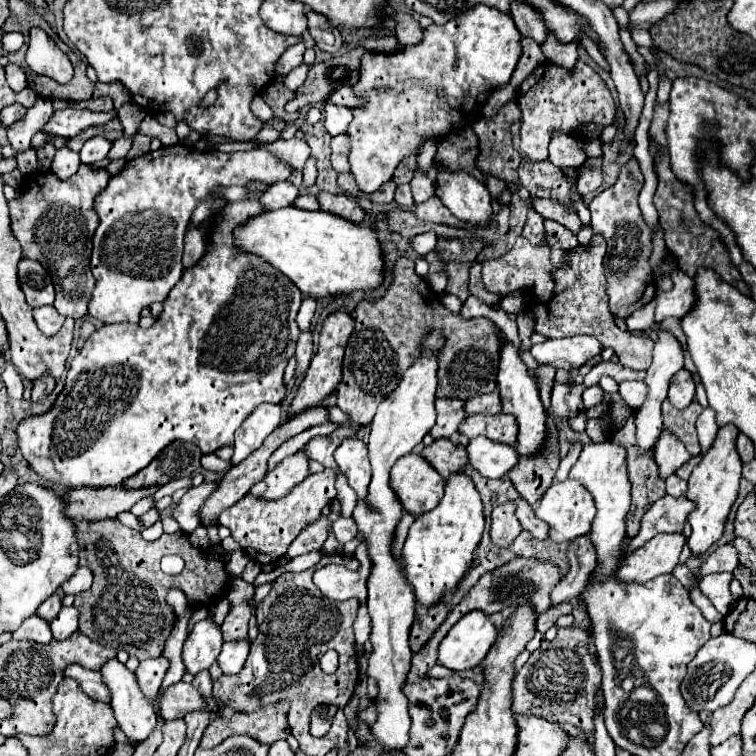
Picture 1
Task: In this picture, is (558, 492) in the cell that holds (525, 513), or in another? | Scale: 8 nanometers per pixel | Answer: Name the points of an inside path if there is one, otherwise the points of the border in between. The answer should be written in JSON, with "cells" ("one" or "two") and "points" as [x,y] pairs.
{"cells":"two","points":[[532,506],[535,515],[539,517],[539,519],[542,519],[550,527],[550,540]]}

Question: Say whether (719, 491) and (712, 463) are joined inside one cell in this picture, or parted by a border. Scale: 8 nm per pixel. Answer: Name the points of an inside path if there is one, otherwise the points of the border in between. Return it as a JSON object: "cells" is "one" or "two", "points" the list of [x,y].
{"cells":"one","points":[[725,486]]}

